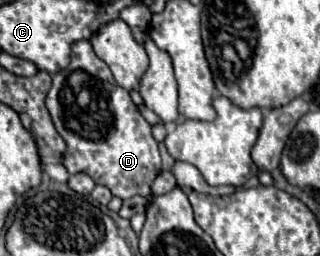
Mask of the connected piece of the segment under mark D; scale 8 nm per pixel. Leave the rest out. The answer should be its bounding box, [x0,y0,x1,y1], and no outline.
[46,41,162,199]

